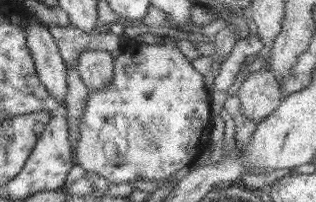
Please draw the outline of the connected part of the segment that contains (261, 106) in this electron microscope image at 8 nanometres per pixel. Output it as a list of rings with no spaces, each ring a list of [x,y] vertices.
[[[264,67],[246,75],[236,97],[245,119],[258,124],[277,109],[285,95],[271,69]]]

